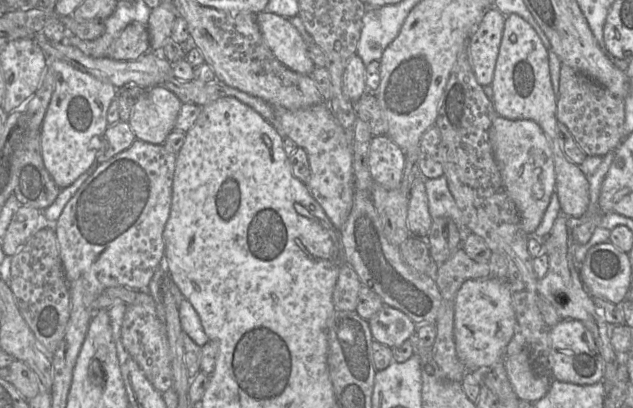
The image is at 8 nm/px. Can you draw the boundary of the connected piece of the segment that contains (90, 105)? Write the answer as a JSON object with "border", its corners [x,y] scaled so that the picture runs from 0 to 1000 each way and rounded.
{"border":[[[74,140],[74,162],[84,169],[87,211],[65,311],[65,373],[73,417],[88,453],[101,463],[150,397],[160,333],[172,306],[169,272],[186,218],[103,150]]]}

